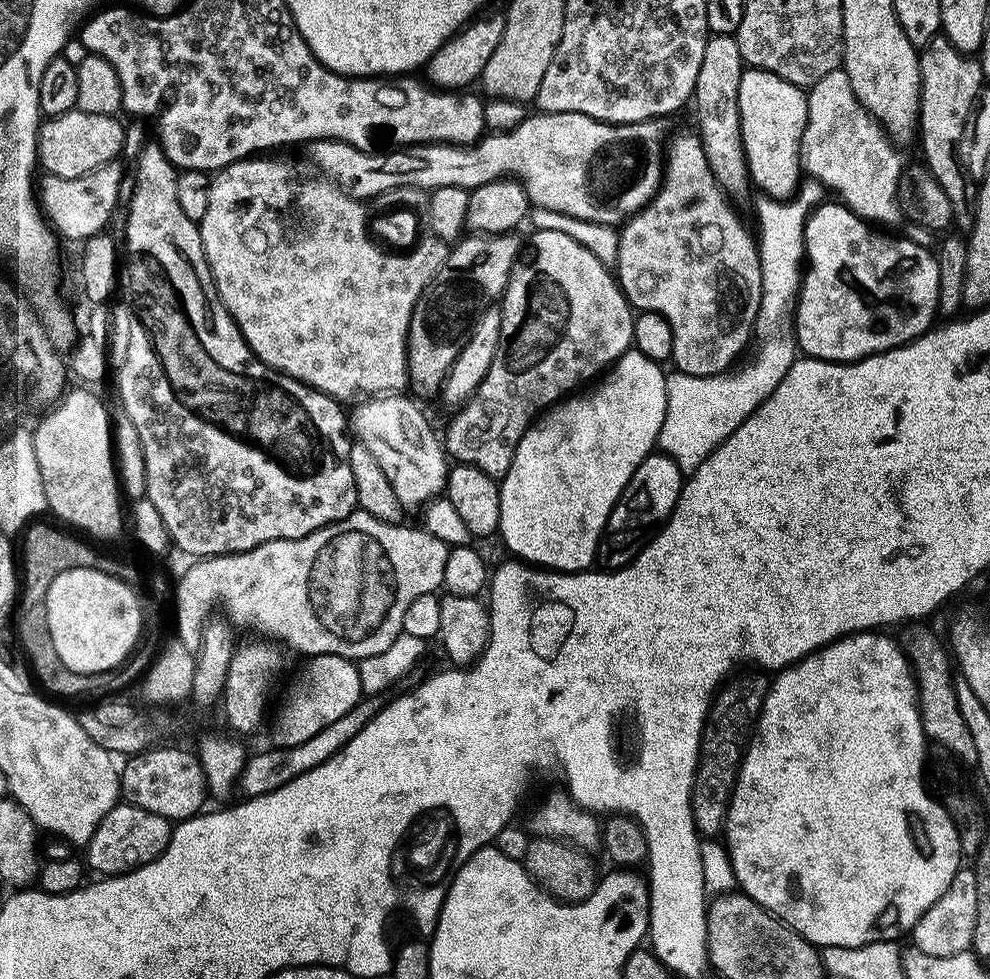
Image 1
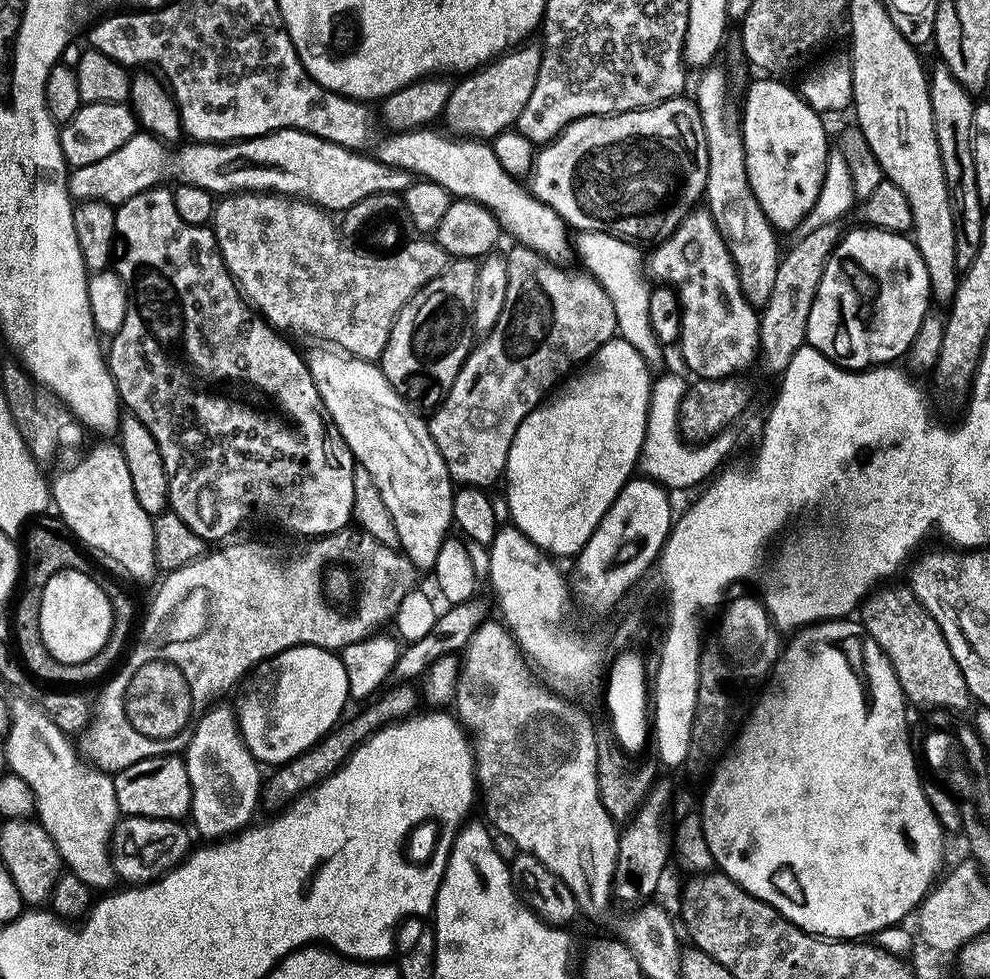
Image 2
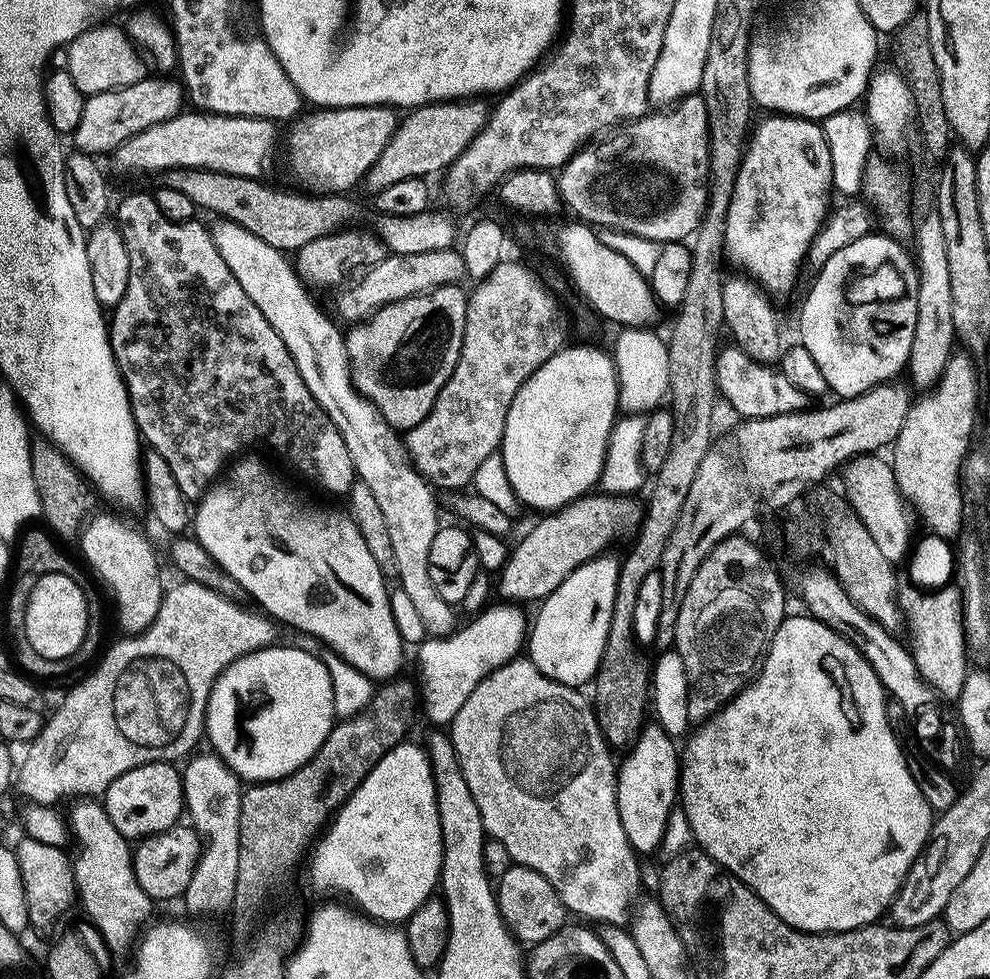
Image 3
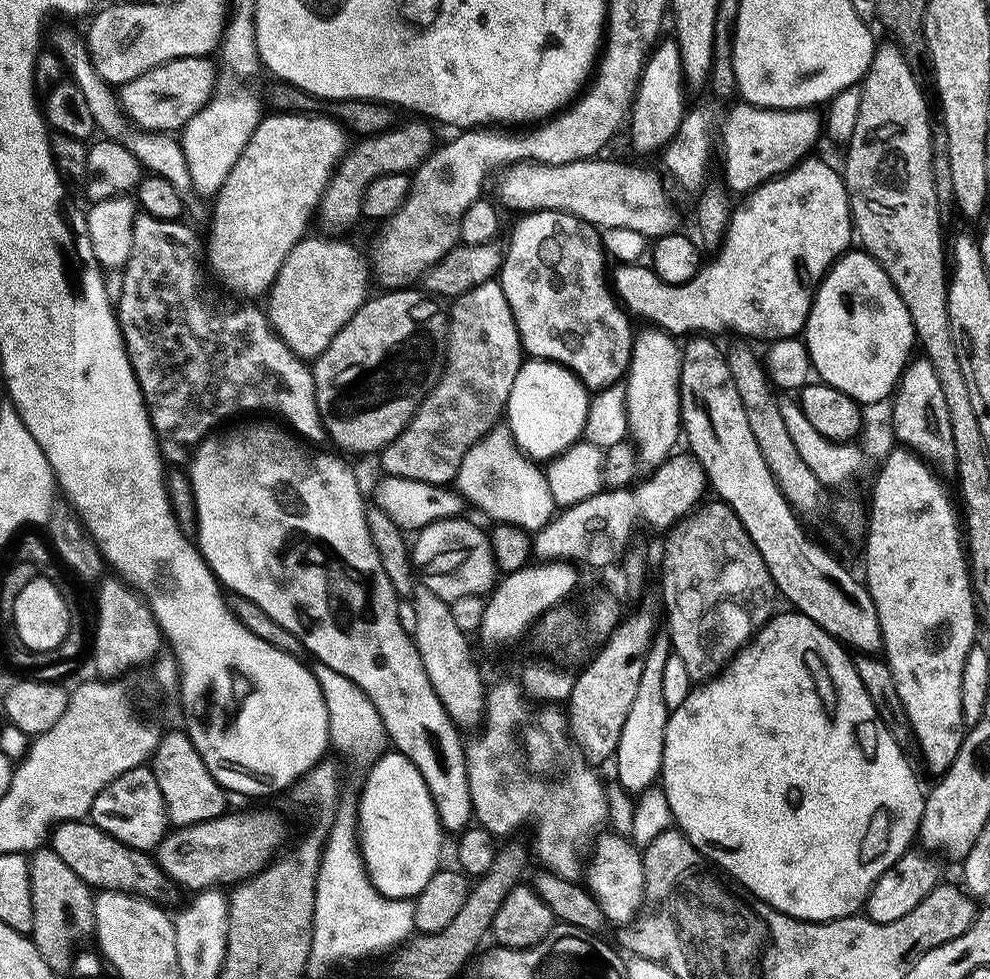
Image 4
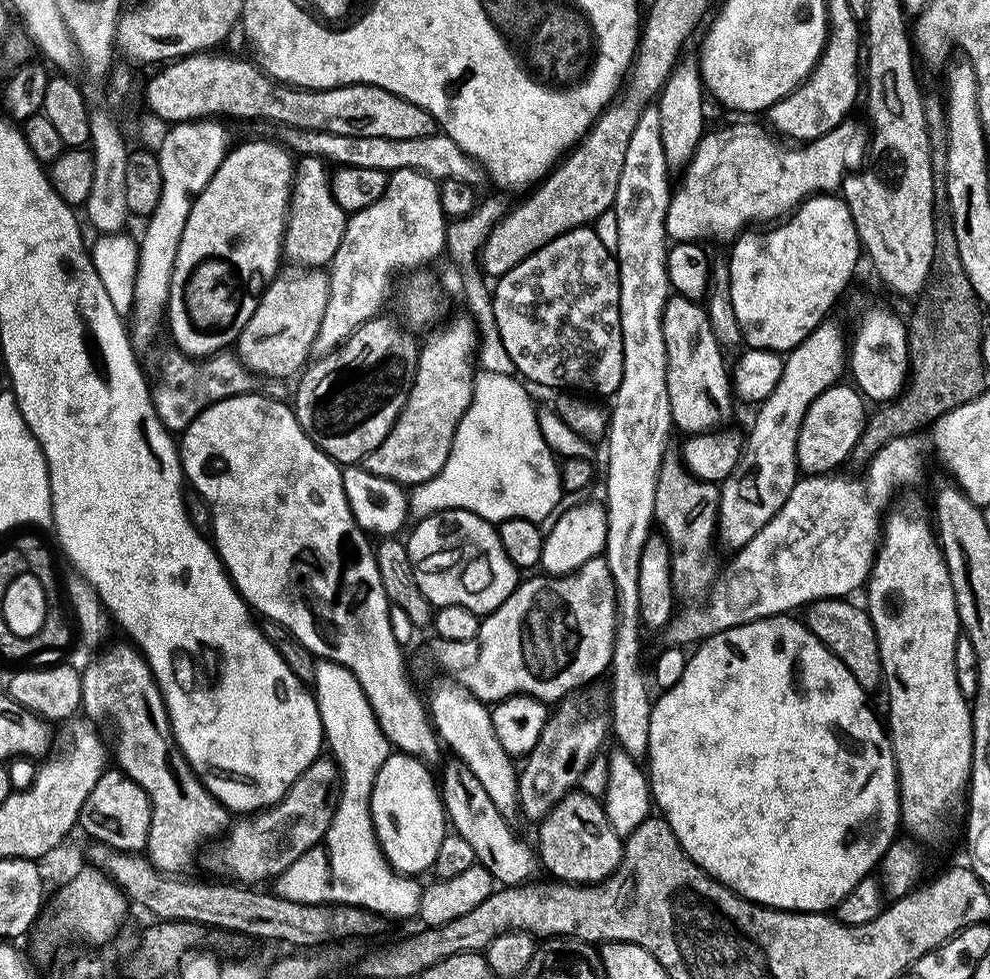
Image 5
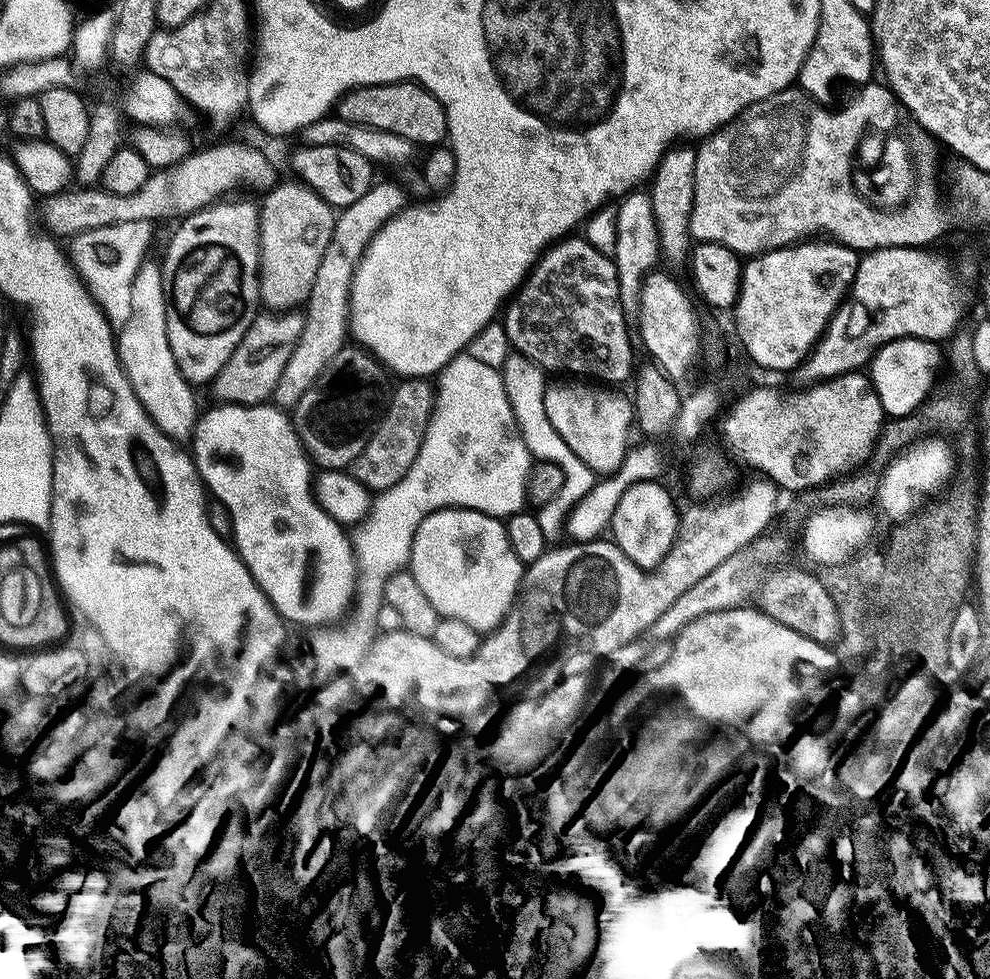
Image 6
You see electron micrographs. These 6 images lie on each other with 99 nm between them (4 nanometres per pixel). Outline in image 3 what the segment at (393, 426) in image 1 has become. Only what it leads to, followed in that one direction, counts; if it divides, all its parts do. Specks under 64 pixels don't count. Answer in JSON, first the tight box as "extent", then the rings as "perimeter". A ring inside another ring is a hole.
{"extent":[210,218,458,637],"perimeter":[[[225,218],[217,219],[215,222],[217,224],[211,225],[210,231],[218,246],[218,252],[226,261],[226,266],[230,266],[230,270],[234,274],[234,278],[238,278],[242,290],[246,290],[246,294],[250,294],[250,302],[254,302],[254,306],[258,306],[258,310],[262,310],[262,314],[266,314],[266,322],[270,322],[270,326],[274,326],[274,330],[280,335],[282,342],[286,342],[286,350],[290,350],[290,354],[302,374],[302,382],[306,382],[310,394],[314,394],[314,398],[322,406],[326,415],[332,419],[334,426],[338,426],[338,430],[346,442],[346,450],[350,450],[350,458],[354,462],[354,470],[359,483],[370,486],[374,499],[382,506],[382,514],[386,514],[386,527],[390,529],[390,543],[394,545],[395,575],[400,576],[399,587],[405,590],[408,597],[411,597],[411,601],[415,603],[415,608],[419,611],[419,617],[422,618],[429,637],[451,636],[458,628],[458,623],[456,624],[457,609],[442,598],[442,595],[435,589],[434,582],[431,581],[431,550],[435,536],[442,529],[440,508],[436,505],[437,489],[409,460],[407,447],[402,443],[396,429],[390,427],[384,421],[384,415],[369,400],[364,399],[353,386],[352,361],[348,358],[345,333],[343,331],[340,333],[332,325],[327,314],[312,301],[311,294],[307,292],[309,289],[294,267],[293,261],[274,246],[262,242],[262,238],[250,234],[250,230],[246,230],[241,224],[235,224],[233,220]]]}

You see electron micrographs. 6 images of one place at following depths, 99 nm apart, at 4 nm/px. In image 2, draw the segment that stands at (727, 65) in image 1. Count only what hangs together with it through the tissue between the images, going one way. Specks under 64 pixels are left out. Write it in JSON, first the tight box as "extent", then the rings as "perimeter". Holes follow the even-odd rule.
{"extent":[694,66,782,310],"perimeter":[[[720,66],[703,69],[701,76],[704,77],[694,93],[696,105],[702,114],[702,126],[706,130],[708,147],[706,208],[712,213],[714,222],[734,258],[744,297],[752,303],[753,308],[763,310],[770,302],[778,277],[782,259],[781,237],[754,198],[754,190],[750,186],[746,170],[742,112],[738,104],[732,101],[732,90],[728,86],[730,76],[725,69],[724,72]]]}

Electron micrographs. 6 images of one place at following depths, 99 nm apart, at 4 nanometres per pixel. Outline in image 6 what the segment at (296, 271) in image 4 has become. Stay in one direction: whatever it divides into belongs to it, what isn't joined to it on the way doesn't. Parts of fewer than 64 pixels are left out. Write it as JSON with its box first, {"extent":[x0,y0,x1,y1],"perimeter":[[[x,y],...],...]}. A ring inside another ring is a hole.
{"extent":[210,311,305,405],"perimeter":[[[297,311],[259,315],[230,361],[213,380],[210,391],[220,404],[258,405],[267,403],[275,392],[290,355],[305,329],[304,316]]]}

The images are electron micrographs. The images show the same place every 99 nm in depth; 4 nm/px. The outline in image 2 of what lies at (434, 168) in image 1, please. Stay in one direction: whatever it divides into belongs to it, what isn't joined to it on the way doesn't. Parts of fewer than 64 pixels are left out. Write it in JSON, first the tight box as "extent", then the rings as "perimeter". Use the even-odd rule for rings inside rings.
{"extent":[530,98,708,242],"perimeter":[[[677,98],[667,100],[653,108],[643,108],[637,112],[620,112],[616,116],[591,116],[574,122],[563,132],[558,139],[551,144],[541,147],[532,166],[530,173],[530,191],[538,197],[550,210],[554,210],[564,219],[569,229],[576,232],[601,232],[610,234],[619,240],[652,240],[651,242],[663,242],[672,236],[682,226],[682,222],[691,212],[697,211],[696,204],[705,199],[708,190],[708,147],[706,146],[706,130],[702,126],[702,114],[698,110],[695,99]]]}

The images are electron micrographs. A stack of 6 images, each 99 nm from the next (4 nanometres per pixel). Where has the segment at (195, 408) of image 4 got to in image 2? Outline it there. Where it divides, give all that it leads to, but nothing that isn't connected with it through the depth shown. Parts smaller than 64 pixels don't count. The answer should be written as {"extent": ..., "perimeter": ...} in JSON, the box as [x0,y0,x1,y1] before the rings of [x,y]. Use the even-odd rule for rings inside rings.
{"extent":[106,187,358,545],"perimeter":[[[171,187],[151,188],[138,194],[138,198],[130,198],[130,202],[116,208],[114,256],[117,261],[124,263],[122,275],[128,285],[128,309],[126,322],[122,322],[122,330],[118,330],[116,335],[111,337],[112,349],[109,347],[106,352],[108,369],[112,372],[117,390],[120,391],[123,407],[131,415],[137,416],[142,426],[150,430],[150,434],[154,434],[154,442],[158,442],[158,450],[162,450],[169,486],[170,511],[178,514],[178,518],[182,518],[182,522],[186,522],[186,526],[190,526],[190,530],[194,530],[194,534],[198,534],[198,538],[202,538],[209,545],[231,541],[235,537],[232,535],[239,528],[252,523],[281,524],[286,531],[293,532],[296,536],[312,536],[308,538],[323,538],[345,531],[354,520],[354,474],[358,467],[356,459],[352,456],[350,446],[346,446],[330,414],[324,411],[322,394],[318,394],[318,386],[310,374],[307,359],[303,355],[300,357],[284,341],[287,339],[263,316],[253,311],[248,301],[240,295],[240,287],[236,285],[236,279],[230,274],[220,253],[215,231],[208,226],[190,226],[182,222],[182,218],[178,218],[178,208],[174,206],[174,191]],[[252,388],[264,396],[269,396],[288,420],[283,420],[272,412],[247,408],[240,400],[246,399]]]}

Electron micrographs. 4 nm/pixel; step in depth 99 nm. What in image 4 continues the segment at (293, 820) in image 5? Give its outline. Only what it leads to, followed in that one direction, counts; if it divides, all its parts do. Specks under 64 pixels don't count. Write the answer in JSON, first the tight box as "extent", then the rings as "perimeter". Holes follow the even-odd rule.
{"extent":[158,812,288,894],"perimeter":[[[240,812],[237,816],[232,815],[225,814],[218,820],[207,820],[201,824],[192,824],[189,828],[169,831],[164,841],[160,843],[158,863],[173,884],[181,889],[189,888],[192,894],[216,890],[224,886],[220,884],[228,884],[227,886],[242,884],[260,872],[265,872],[272,865],[272,861],[285,851],[284,842],[288,836],[288,828],[278,813]]]}

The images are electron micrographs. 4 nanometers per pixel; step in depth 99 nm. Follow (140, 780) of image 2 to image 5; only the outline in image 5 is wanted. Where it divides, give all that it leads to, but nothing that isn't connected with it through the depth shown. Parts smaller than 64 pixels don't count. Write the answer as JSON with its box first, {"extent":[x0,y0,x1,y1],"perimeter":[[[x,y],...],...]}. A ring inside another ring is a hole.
{"extent":[79,770,152,854],"perimeter":[[[119,770],[105,771],[104,777],[94,786],[90,798],[86,798],[86,806],[82,806],[79,827],[89,836],[89,841],[105,844],[114,852],[131,852],[140,854],[147,849],[150,838],[150,822],[152,821],[152,803],[126,773]]]}

